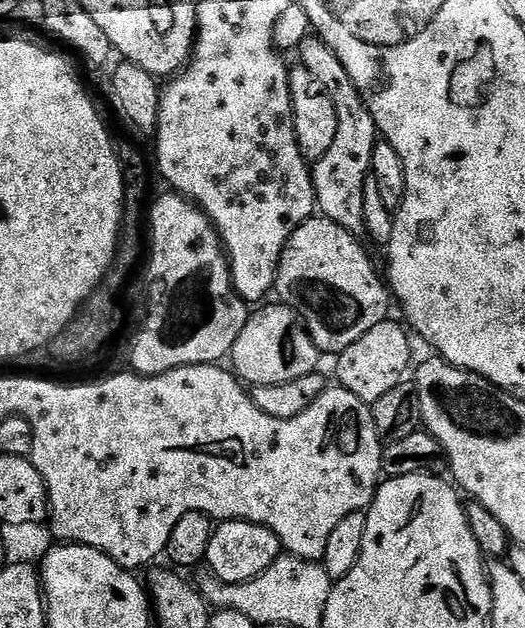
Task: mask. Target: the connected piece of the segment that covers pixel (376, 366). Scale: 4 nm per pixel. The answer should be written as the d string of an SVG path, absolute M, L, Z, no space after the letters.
M394 319L377 323L377 327L373 327L373 331L365 331L365 335L361 335L353 347L338 354L336 361L339 362L335 365L335 373L339 376L338 384L342 388L357 395L357 399L373 403L381 399L381 395L389 395L389 391L404 384L406 377L403 376L406 375L407 368L408 373L412 368L411 341L407 338L408 330L400 325Z

